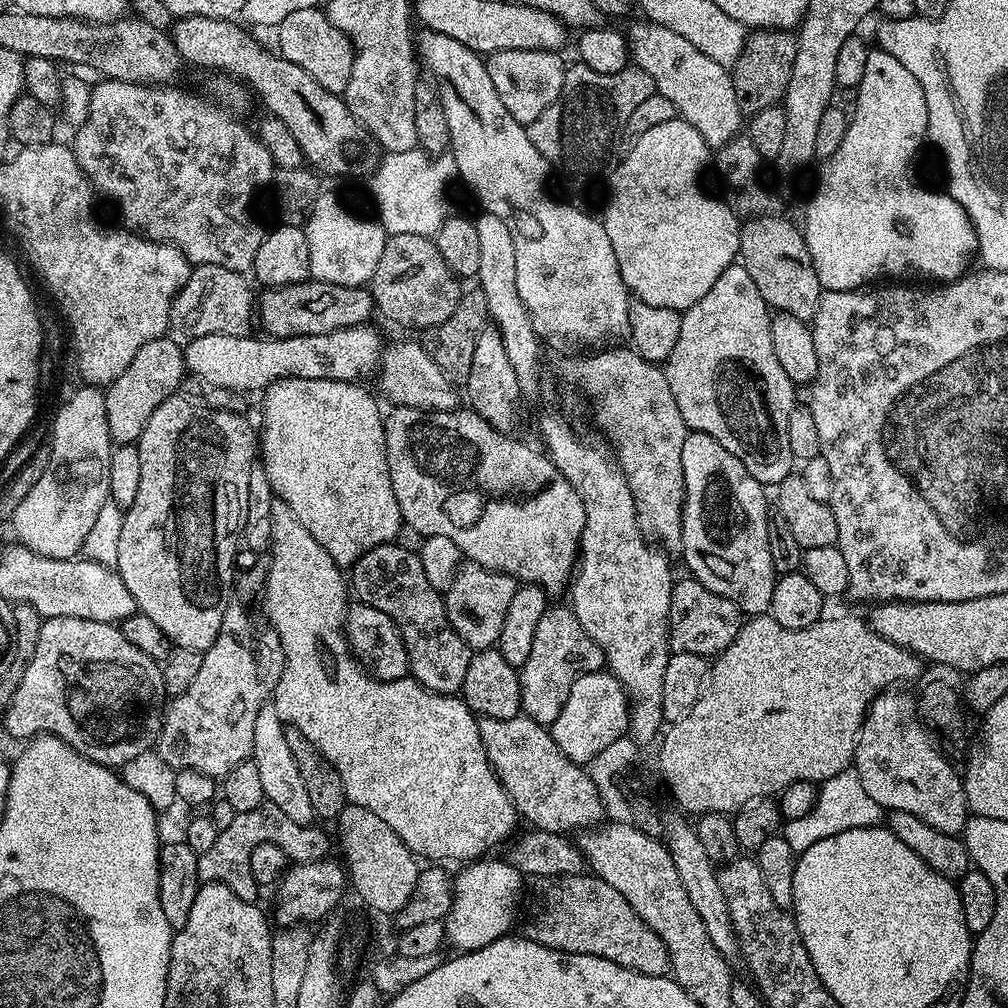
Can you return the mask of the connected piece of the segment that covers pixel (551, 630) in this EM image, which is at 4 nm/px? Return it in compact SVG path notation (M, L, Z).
M551 605L543 612L541 621L538 622L534 632L533 645L530 646L530 655L519 669L520 674L520 703L521 711L531 717L532 720L550 726L558 714L562 712L566 699L569 698L570 687L579 676L584 673L599 671L604 663L604 652L596 645L592 638L583 630L577 616L571 607Z

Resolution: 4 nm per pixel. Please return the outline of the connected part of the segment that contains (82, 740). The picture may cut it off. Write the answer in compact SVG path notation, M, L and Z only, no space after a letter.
M49 616L44 620L42 634L38 634L38 650L34 650L34 658L30 658L2 720L5 730L19 742L41 734L57 736L86 758L116 770L130 762L130 758L153 751L160 739L160 727L164 725L165 707L163 667L150 654L142 654L117 625Z

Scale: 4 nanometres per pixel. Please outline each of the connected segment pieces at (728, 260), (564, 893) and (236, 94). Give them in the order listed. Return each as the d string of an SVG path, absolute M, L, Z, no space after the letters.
M679 118L670 122L662 122L658 126L652 127L651 130L646 130L646 134L635 137L631 143L632 149L628 153L625 151L619 157L616 167L612 169L606 180L608 201L604 204L604 216L602 215L606 238L610 238L610 247L614 250L614 258L618 258L618 270L622 274L622 282L635 299L646 302L650 306L666 306L670 310L683 314L687 308L694 306L694 302L698 302L698 298L703 298L710 291L710 286L714 286L714 282L718 282L718 278L722 278L722 274L729 266L737 263L740 255L742 224L737 213L725 201L724 205L718 197L711 196L704 189L704 171L708 168L710 149L708 143L702 138L702 134L698 134L698 130L694 130L694 126L690 126L690 122Z
M591 873L551 876L535 881L532 897L527 897L528 913L523 913L523 935L547 948L570 954L606 958L626 970L647 976L668 976L672 963L662 938L634 914L634 906L602 879Z
M232 78L221 79L216 92L220 95L220 104L211 104L192 92L171 92L168 86L153 86L151 84L135 84L122 80L101 79L92 90L90 98L90 114L86 122L82 122L75 129L76 137L70 140L72 153L85 176L91 181L93 189L101 197L109 196L114 203L120 207L120 216L123 227L141 235L145 240L157 240L160 244L173 244L194 266L197 264L209 264L210 266L226 266L226 270L234 270L245 274L251 273L254 266L254 258L258 254L258 246L262 246L266 235L266 228L256 221L256 212L252 209L252 203L256 195L264 187L273 183L278 171L276 164L272 161L270 150L266 150L264 143L259 140L232 111L244 112L248 108L248 96L250 92L245 85Z

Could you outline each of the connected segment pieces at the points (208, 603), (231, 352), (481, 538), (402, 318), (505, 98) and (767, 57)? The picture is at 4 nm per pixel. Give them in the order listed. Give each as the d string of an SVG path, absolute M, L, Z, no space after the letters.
M177 394L171 396L166 402L162 402L158 406L158 410L154 410L154 414L150 414L150 422L146 422L146 430L142 430L139 440L135 443L142 465L142 478L138 485L138 494L134 497L134 506L130 506L123 513L124 521L121 534L118 535L118 554L114 567L120 573L122 582L126 582L126 590L130 590L130 594L134 594L137 609L143 616L152 619L162 629L162 634L166 634L166 638L172 641L177 648L205 652L214 642L214 638L218 638L222 626L222 614L226 614L228 595L232 593L234 565L238 560L238 545L241 543L246 522L246 510L248 509L246 486L250 486L250 470L258 460L258 432L254 424L252 428L248 418L247 415L239 412L208 408L204 404L197 404L187 395Z
M371 323L359 324L353 328L343 328L342 330L334 330L330 334L310 334L309 336L287 336L286 338L263 338L264 340L255 340L255 335L231 336L230 334L206 334L205 336L191 337L183 345L184 349L184 366L191 375L202 378L206 382L211 382L213 386L226 386L235 392L245 394L263 393L267 390L275 380L285 380L286 378L322 378L323 380L350 380L353 382L363 381L363 376L368 376L377 371L380 367L380 358L382 355L382 343L380 344L380 336L372 329Z
M399 406L391 409L392 413L384 416L384 437L386 438L386 458L390 470L390 482L394 486L394 498L398 498L401 521L418 530L423 537L432 535L446 535L458 546L469 561L488 568L491 572L501 572L510 575L517 582L525 584L536 584L549 594L555 594L569 587L574 575L574 565L578 560L580 550L580 535L586 522L586 510L582 498L566 482L566 478L555 468L552 461L539 447L531 448L520 440L515 440L515 435L500 432L495 429L484 417L478 413L465 410L453 410L451 412L423 412L417 408L401 408Z
M418 234L389 235L384 241L378 270L374 270L370 291L374 308L388 320L404 328L427 330L446 322L458 306L462 295L461 281L439 253L435 239Z
M502 50L493 52L487 57L490 82L494 82L494 90L498 90L498 98L502 98L502 106L510 110L510 114L518 123L527 126L546 110L562 94L564 69L566 61L560 57L559 51L544 50Z
M755 29L747 35L742 54L730 70L741 115L751 118L756 113L777 105L783 99L789 86L795 53L795 37L785 29Z

